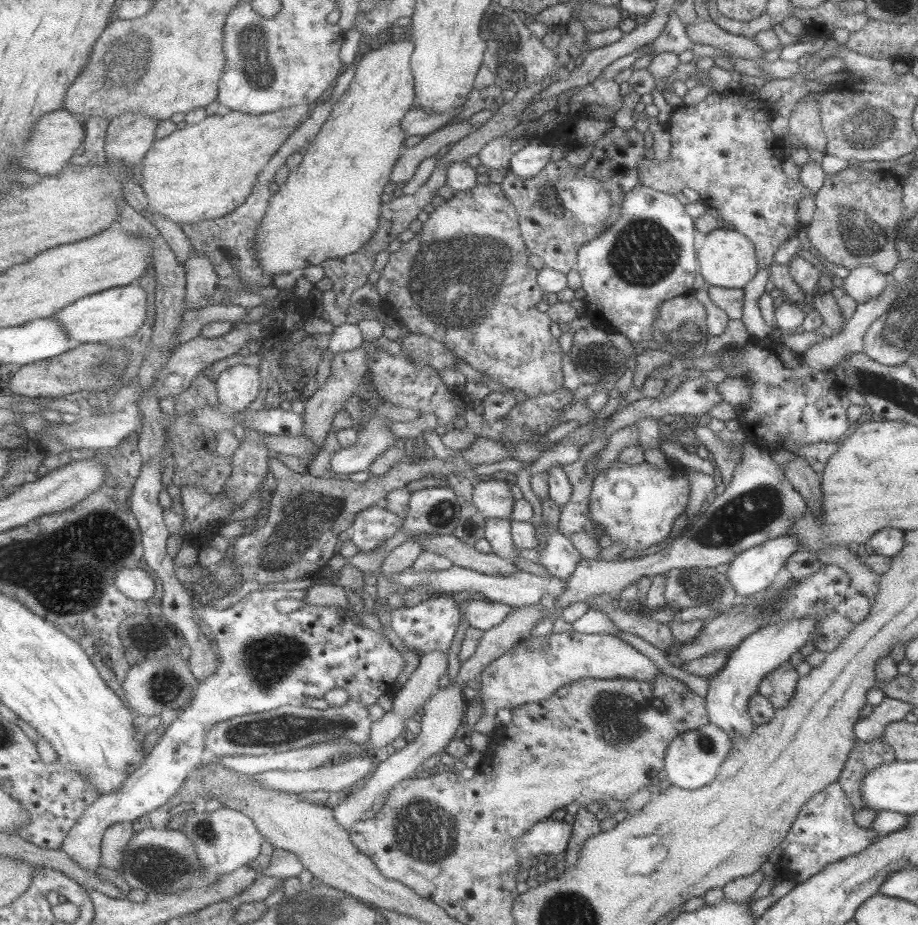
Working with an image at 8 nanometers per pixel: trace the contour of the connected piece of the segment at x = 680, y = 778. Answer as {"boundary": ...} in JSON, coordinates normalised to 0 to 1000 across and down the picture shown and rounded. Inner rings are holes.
{"boundary":[[[773,781],[761,788],[751,789],[739,795],[730,801],[730,806],[725,812],[727,842],[732,849],[747,852],[747,854],[760,854],[760,852],[773,848],[780,841],[780,837],[797,806],[798,800],[795,795]]]}

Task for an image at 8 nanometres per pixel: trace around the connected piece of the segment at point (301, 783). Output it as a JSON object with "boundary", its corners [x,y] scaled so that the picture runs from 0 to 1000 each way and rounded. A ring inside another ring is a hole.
{"boundary":[[[400,815],[397,819],[386,818],[377,825],[361,825],[337,834],[293,832],[281,836],[279,845],[283,845],[288,852],[298,852],[298,854],[309,854],[309,856],[316,857],[336,856],[338,858],[344,854],[370,856],[373,852],[390,848],[390,843],[401,843],[410,835],[411,826],[408,819],[403,819],[403,816]]]}

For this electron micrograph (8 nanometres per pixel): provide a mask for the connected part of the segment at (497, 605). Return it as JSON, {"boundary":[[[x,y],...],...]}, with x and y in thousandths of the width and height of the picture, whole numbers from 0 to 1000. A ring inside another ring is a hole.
{"boundary":[[[514,649],[502,653],[504,664],[514,672],[515,678],[528,683],[549,674],[566,656],[542,650]]]}

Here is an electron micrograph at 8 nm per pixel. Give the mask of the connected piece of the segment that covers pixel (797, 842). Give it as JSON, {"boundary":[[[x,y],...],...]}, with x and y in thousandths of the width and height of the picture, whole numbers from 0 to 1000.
{"boundary":[[[913,844],[882,863],[870,876],[865,891],[861,893],[858,903],[850,914],[853,920],[846,935],[850,947],[855,947],[855,951],[865,957],[878,955],[878,951],[904,934],[939,922],[946,915],[953,912],[960,904],[950,895],[932,892],[931,877]]]}

